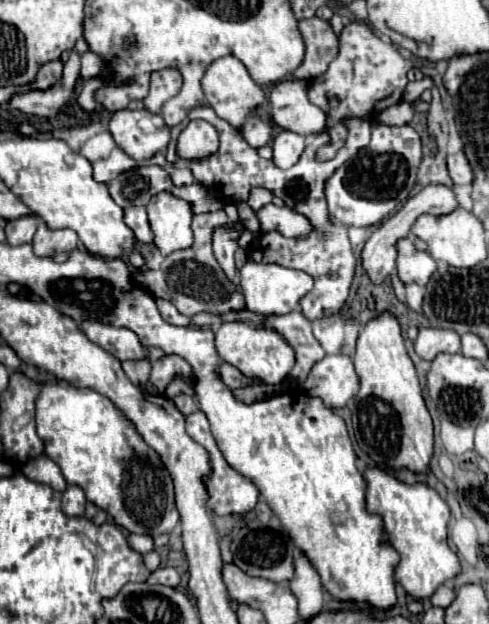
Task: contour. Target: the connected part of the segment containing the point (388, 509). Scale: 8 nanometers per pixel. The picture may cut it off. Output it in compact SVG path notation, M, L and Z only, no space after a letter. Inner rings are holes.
M379 468L367 470L365 480L367 480L367 510L383 518L389 542L401 554L401 562L395 570L397 582L415 600L431 598L433 592L445 580L453 580L461 572L459 558L449 548L447 542L449 506L427 484L407 486Z

